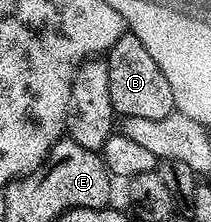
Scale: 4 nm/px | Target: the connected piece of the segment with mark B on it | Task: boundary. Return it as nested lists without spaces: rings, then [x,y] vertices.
[[[126,31],[110,47],[104,58],[107,63],[107,83],[111,91],[111,103],[114,114],[124,119],[167,119],[178,108],[175,95],[171,95],[171,83],[163,71],[159,71],[159,63],[151,59],[151,51],[139,43],[134,33]]]

